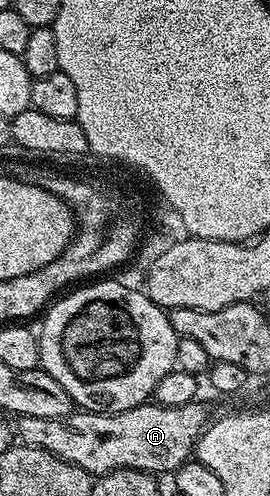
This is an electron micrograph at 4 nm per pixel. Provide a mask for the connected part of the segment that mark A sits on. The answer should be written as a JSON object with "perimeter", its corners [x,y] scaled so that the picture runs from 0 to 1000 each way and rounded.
{"perimeter":[[[552,806],[530,819],[500,819],[433,835],[367,835],[344,827],[296,827],[237,843],[78,843],[67,883],[85,897],[137,899],[344,960],[400,956],[411,948],[530,948],[567,960],[648,950],[670,929],[715,913],[726,885],[759,857],[756,819],[737,806],[689,810],[670,819],[581,819]]]}

